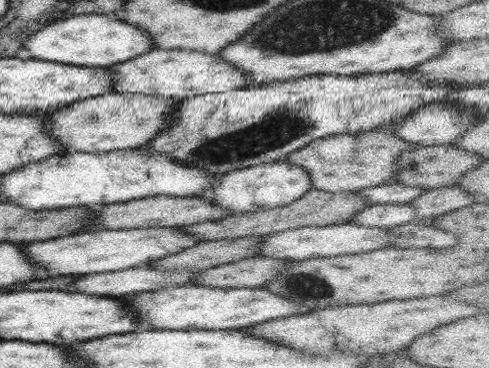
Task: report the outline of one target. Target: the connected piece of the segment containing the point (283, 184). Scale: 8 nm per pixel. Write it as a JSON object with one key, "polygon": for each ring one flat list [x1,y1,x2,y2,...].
{"polygon":[[278,160,216,175,214,188,203,196,235,213,256,212,286,206,311,189,310,173,296,164]]}

